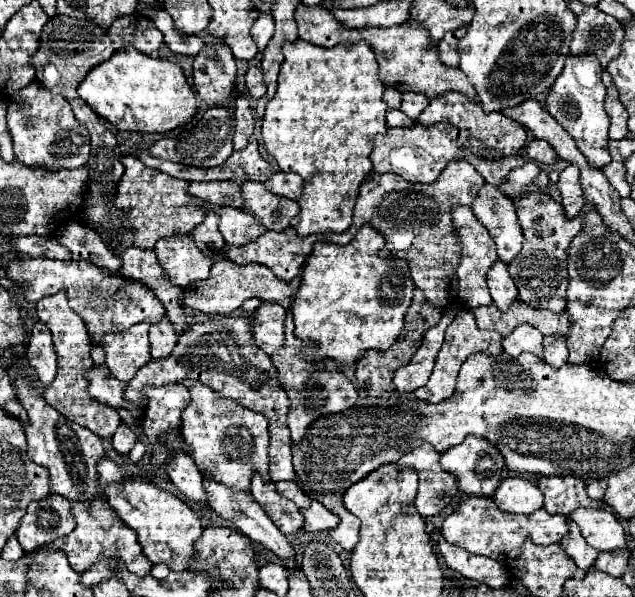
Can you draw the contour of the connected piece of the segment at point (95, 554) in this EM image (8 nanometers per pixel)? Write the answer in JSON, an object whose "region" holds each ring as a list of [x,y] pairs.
{"region":[[[98,496],[92,502],[72,502],[72,513],[76,521],[76,528],[72,534],[54,540],[52,548],[62,550],[68,560],[70,566],[76,572],[86,572],[94,562],[98,560],[108,560],[108,558],[120,558],[124,560],[126,568],[138,576],[146,576],[150,574],[152,562],[146,560],[146,556],[142,554],[142,548],[136,540],[136,532],[132,528],[126,528],[126,524],[118,518],[118,514],[110,508],[106,496]]]}

